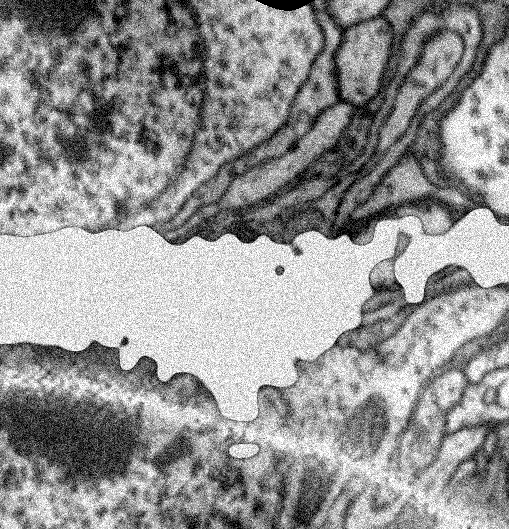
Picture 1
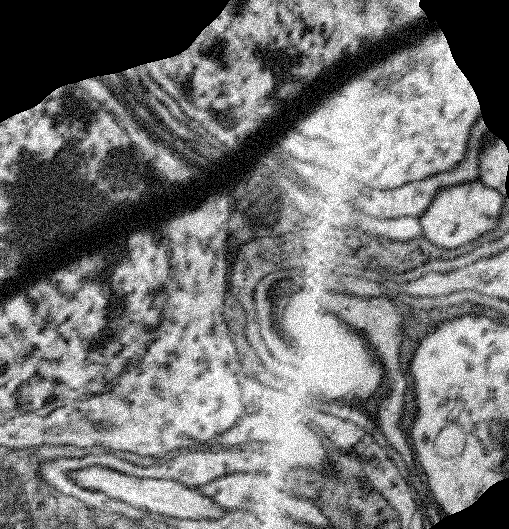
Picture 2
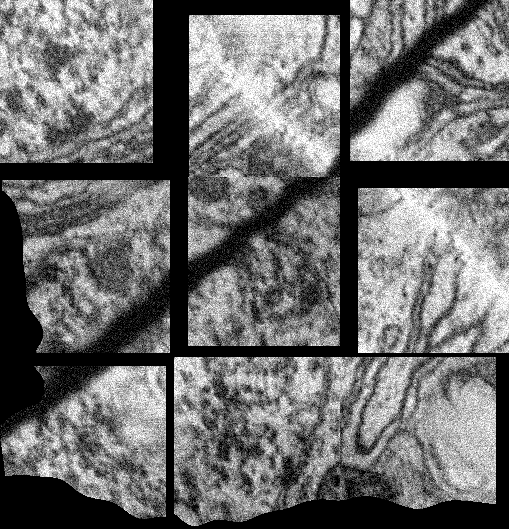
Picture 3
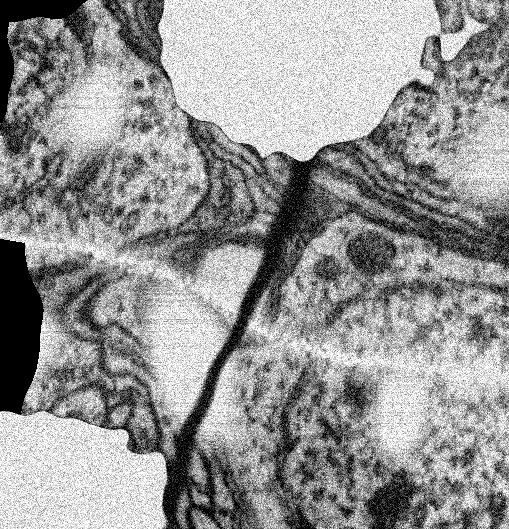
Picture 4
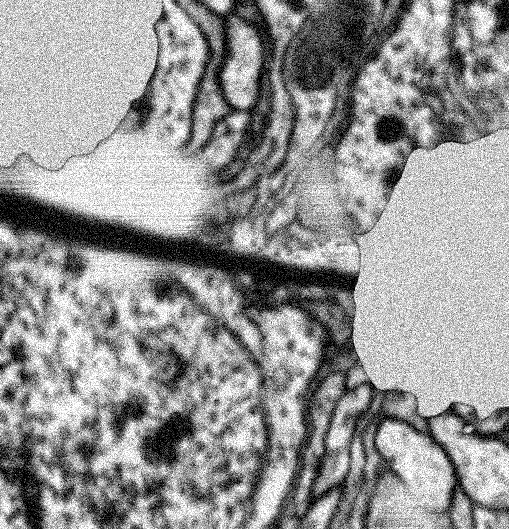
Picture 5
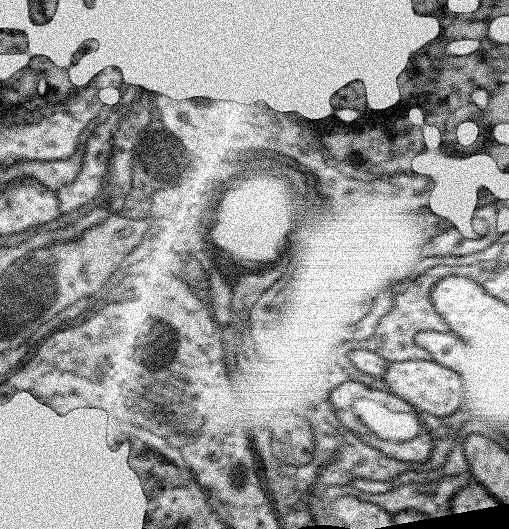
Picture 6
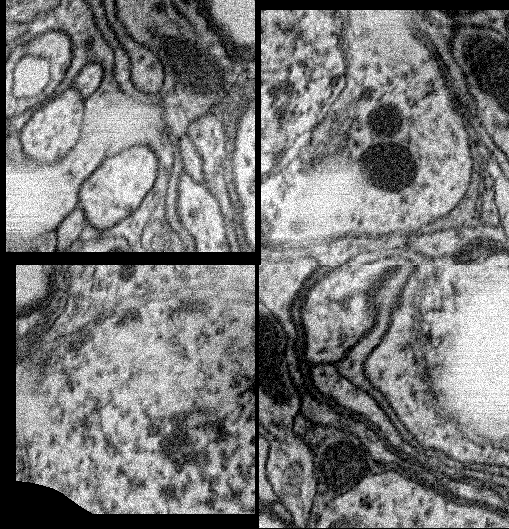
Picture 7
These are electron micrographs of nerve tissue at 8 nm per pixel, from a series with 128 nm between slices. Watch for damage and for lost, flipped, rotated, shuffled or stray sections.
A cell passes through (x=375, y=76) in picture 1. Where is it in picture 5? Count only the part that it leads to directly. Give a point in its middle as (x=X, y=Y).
(x=239, y=75)

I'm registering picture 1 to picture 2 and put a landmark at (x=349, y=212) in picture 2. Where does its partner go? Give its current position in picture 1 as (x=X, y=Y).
(x=280, y=158)

